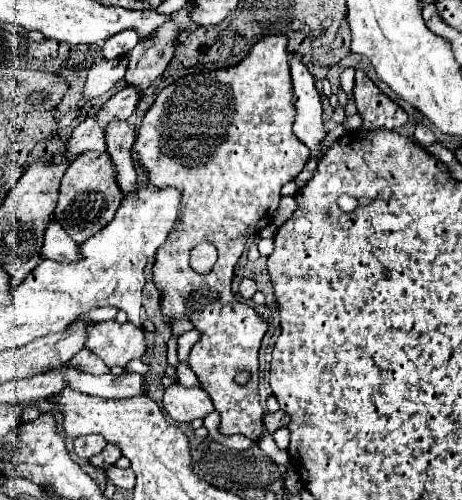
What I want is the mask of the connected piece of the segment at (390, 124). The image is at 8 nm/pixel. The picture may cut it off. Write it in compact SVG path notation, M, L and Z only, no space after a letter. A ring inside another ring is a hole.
M362 69L356 71L352 99L356 103L358 115L362 117L362 129L366 129L366 131L374 131L374 129L394 131L408 121L404 109L398 107L394 101L390 101L366 77L366 73Z

